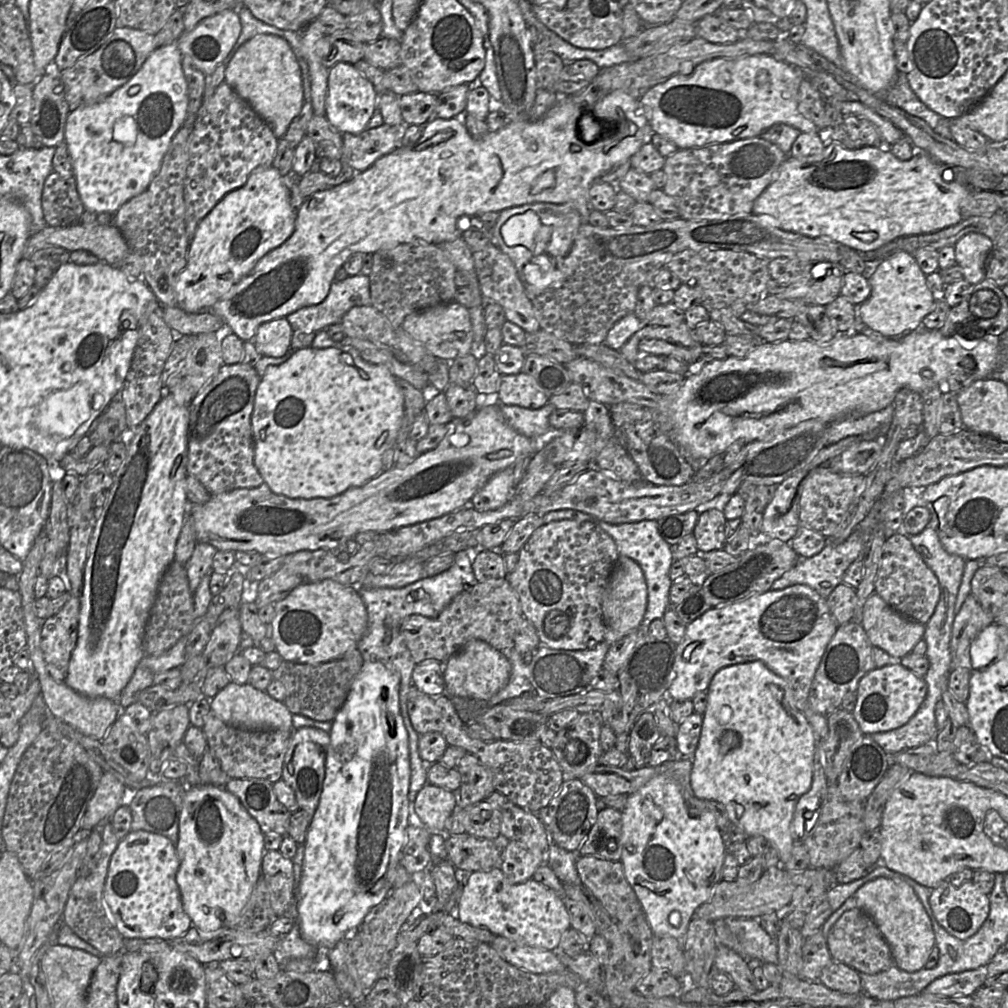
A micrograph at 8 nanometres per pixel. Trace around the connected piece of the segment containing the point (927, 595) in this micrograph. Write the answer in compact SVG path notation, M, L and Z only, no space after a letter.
M901 533L887 538L875 580L875 592L902 616L926 625L940 598L940 584L910 540Z

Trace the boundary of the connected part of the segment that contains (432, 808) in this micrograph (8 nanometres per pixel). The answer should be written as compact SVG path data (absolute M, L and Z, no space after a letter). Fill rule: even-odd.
M427 782L418 792L414 810L424 827L432 833L445 832L446 821L457 804L457 793Z

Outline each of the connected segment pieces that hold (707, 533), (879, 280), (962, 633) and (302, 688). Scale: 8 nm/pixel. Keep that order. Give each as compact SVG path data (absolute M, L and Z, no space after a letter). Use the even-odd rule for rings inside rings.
M722 503L699 513L693 530L699 553L723 549L727 542L726 526Z
M898 251L881 261L869 278L869 298L858 306L858 315L865 326L886 338L899 337L920 328L938 297L929 289L926 276L913 254L908 252Z
M970 594L956 614L951 633L950 651L952 668L974 670L970 654L972 642L994 618L985 612L976 598Z
M358 648L345 654L341 659L320 664L296 663L283 660L280 666L271 671L273 678L280 681L285 687L285 700L283 701L292 714L299 714L317 721L333 721L336 714L345 703L351 685L360 673L364 664L363 655Z

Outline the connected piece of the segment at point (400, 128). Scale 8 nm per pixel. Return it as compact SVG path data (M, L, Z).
M388 125L364 130L358 134L342 133L342 155L339 159L356 171L367 170L375 161L401 146L408 125Z

